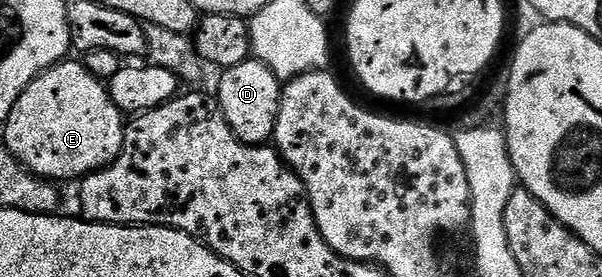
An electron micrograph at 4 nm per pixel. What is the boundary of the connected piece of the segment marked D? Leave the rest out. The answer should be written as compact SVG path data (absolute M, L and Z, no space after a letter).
M255 57L242 61L242 65L223 68L220 88L214 91L230 129L243 143L264 145L276 134L282 80Z

